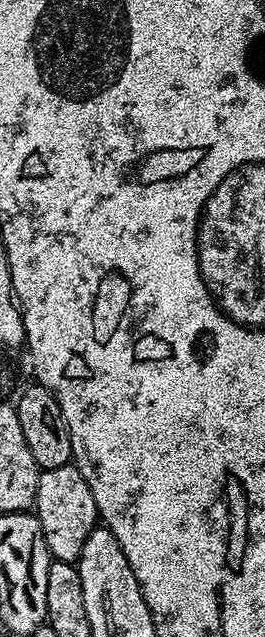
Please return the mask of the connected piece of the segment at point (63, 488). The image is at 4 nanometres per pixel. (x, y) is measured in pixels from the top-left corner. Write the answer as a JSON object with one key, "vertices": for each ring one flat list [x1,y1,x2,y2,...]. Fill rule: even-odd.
{"vertices":[[73,465,42,471,38,476,34,507,51,556,59,563,77,564,84,541,99,522,96,501,92,497,92,489,88,489,88,481,84,481]]}

